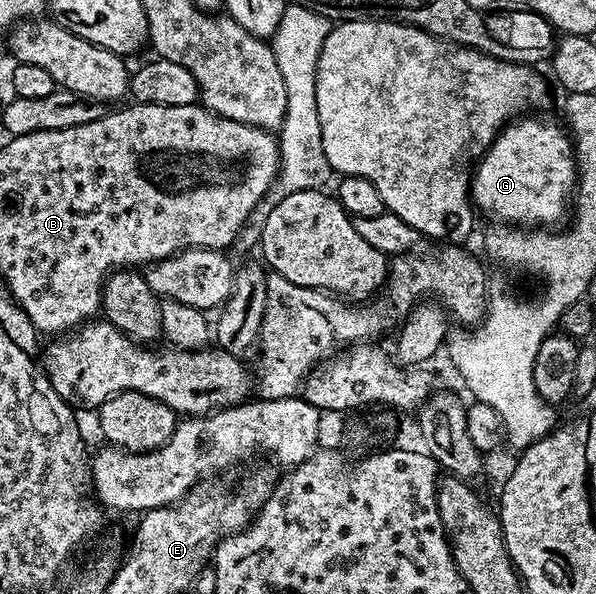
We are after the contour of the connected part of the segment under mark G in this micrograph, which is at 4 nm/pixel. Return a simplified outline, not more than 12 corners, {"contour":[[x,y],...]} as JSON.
{"contour":[[508,122],[472,170],[471,200],[514,227],[566,220],[570,134]]}

